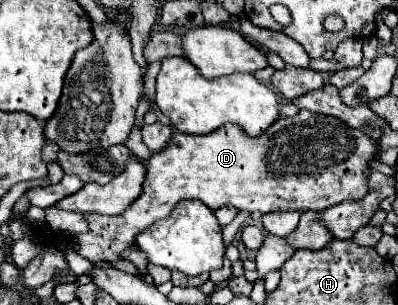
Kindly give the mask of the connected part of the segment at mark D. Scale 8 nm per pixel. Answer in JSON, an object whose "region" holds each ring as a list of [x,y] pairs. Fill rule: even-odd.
{"region":[[[300,110],[292,118],[278,118],[266,132],[260,136],[246,136],[242,128],[234,124],[226,124],[206,136],[192,136],[174,132],[170,138],[170,144],[162,148],[162,152],[154,152],[146,164],[146,180],[142,184],[142,196],[126,208],[126,212],[118,216],[102,216],[102,214],[84,214],[88,222],[88,232],[84,234],[66,234],[68,242],[78,244],[78,252],[88,258],[90,262],[118,262],[120,254],[134,244],[134,238],[138,232],[146,230],[154,220],[164,218],[170,214],[172,206],[180,200],[200,200],[210,210],[222,208],[222,206],[234,206],[240,212],[260,212],[268,214],[274,210],[326,210],[330,206],[336,206],[346,200],[358,200],[368,192],[366,186],[366,170],[368,160],[374,158],[374,152],[378,148],[376,138],[366,136],[360,130],[350,128],[338,118],[314,114],[308,110]]]}

